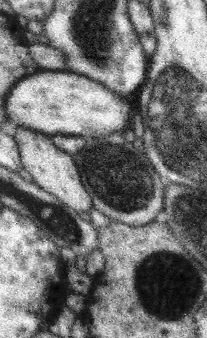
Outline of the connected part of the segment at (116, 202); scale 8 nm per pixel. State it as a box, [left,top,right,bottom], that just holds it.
[73,133,167,227]

